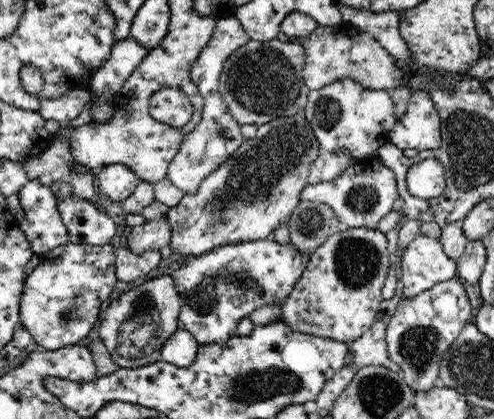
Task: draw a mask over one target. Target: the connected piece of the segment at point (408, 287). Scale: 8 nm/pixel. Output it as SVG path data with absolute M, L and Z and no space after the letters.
M419 233L402 252L403 298L417 296L435 284L456 278L456 262L443 250L439 238Z

